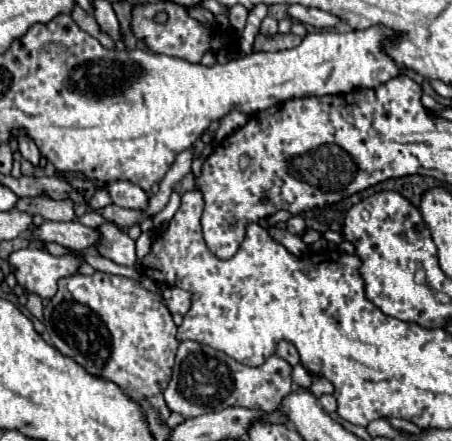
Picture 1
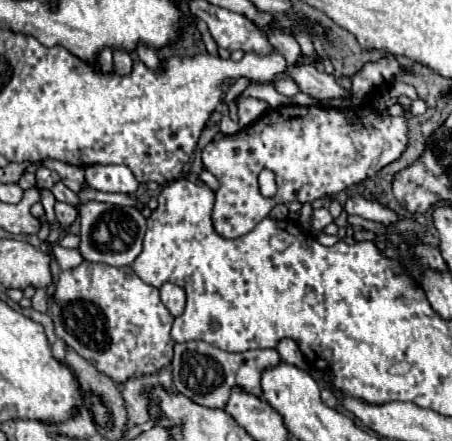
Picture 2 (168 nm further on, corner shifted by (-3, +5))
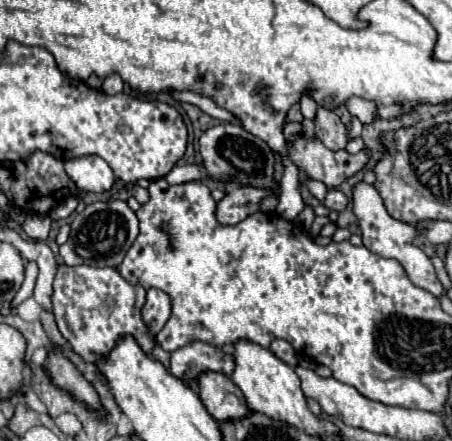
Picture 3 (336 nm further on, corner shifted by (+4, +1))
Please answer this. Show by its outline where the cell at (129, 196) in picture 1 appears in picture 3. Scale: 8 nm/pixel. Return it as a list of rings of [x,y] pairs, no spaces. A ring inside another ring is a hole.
[[[94,154],[64,160],[64,170],[82,192],[110,190],[116,180],[112,168],[100,156]]]

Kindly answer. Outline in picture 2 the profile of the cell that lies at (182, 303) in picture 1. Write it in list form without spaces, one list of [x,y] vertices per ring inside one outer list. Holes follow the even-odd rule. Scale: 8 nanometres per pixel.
[[[163,284],[159,292],[161,292],[163,304],[169,308],[169,312],[173,316],[183,314],[183,310],[185,310],[185,290],[181,286],[177,286],[177,284]]]

